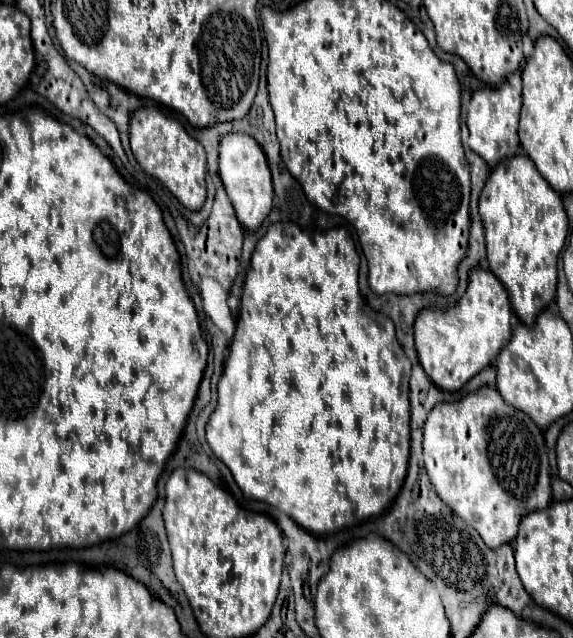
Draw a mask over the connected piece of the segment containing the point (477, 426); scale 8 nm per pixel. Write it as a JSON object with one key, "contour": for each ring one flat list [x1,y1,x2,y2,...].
{"contour":[[481,386,459,402,437,404,423,426,423,460,437,496,469,526,473,526,489,548,513,542,519,520,551,504,549,456,543,430,521,410,505,404,493,386]]}

